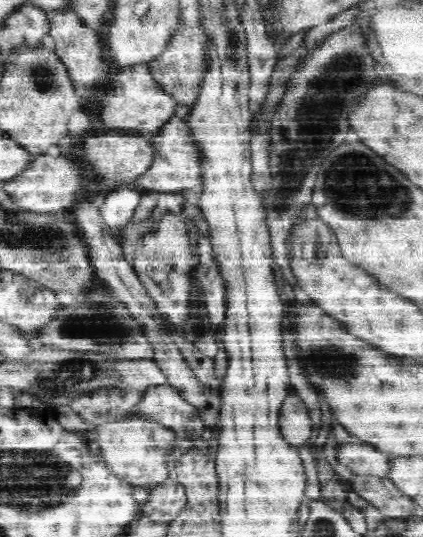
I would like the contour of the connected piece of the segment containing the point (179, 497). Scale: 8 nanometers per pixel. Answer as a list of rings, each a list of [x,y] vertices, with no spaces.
[[[173,476],[166,483],[154,489],[150,503],[146,505],[146,513],[158,521],[172,521],[187,502],[185,489]]]

